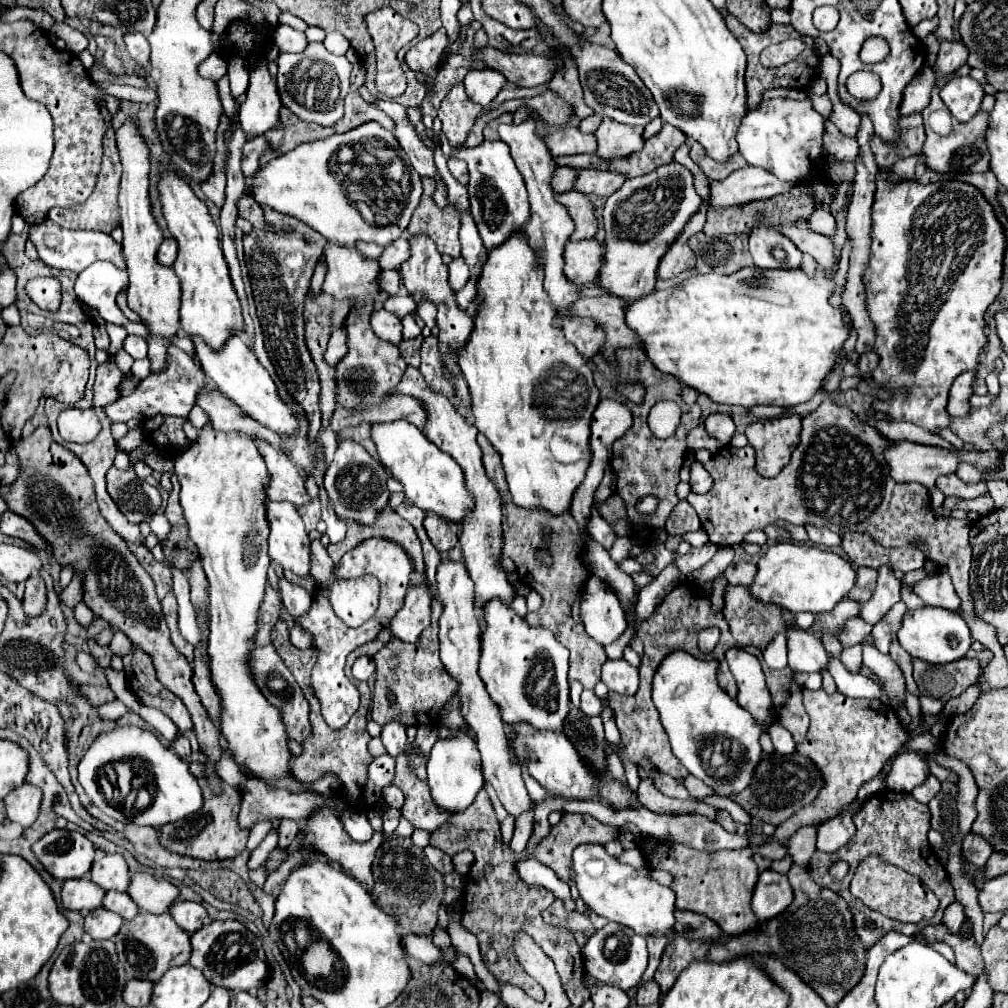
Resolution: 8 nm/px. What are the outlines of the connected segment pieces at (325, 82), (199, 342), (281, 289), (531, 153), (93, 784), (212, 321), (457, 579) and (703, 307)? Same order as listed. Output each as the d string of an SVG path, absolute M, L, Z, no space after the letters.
M309 43L303 53L279 53L277 57L277 89L281 101L299 119L333 125L343 117L343 99L349 93L351 63L347 57L337 57L325 49L323 43Z
M233 333L219 351L211 349L201 337L193 337L193 345L195 345L195 357L197 357L201 369L227 399L231 399L235 405L245 409L247 415L253 417L255 421L259 421L279 433L289 433L289 435L297 433L297 425L299 425L297 417L289 411L289 405L285 405L279 399L279 395L275 393L275 383L271 381L269 373L257 361L257 357L245 345L245 341L239 333Z
M263 207L267 223L273 227L253 231L245 235L245 261L251 277L253 299L257 303L257 317L265 335L265 349L275 367L275 373L285 383L287 393L299 403L309 421L309 441L317 439L321 429L319 411L319 377L313 359L305 347L305 323L303 323L303 303L305 293L313 275L313 269L323 255L327 239L311 231L305 223L291 219L289 215L277 215L269 207Z
M525 121L521 125L499 125L499 137L503 143L509 145L511 157L519 169L519 173L525 179L525 185L529 187L529 203L531 203L531 223L527 223L527 229L523 233L527 235L529 245L535 249L539 263L545 271L545 291L551 297L551 303L557 311L567 311L575 299L579 299L577 291L583 287L575 287L573 283L567 283L563 279L563 245L569 239L575 225L571 223L571 217L567 217L567 211L555 203L555 193L551 191L551 175L555 169L553 157L547 151L541 137L535 135L535 123Z
M129 725L129 727L117 727L109 733L103 733L101 737L103 739L99 739L99 737L95 739L95 743L89 747L89 751L85 753L85 757L79 763L79 783L83 785L83 789L89 797L101 799L101 785L97 783L101 767L105 767L107 763L121 761L121 759L141 759L148 761L157 789L155 789L155 797L153 797L150 808L137 813L137 825L159 829L163 823L173 823L173 821L179 821L179 819L199 811L199 807L203 805L203 797L201 797L201 789L197 785L197 779L189 773L189 765L185 761L181 761L171 749L163 747L151 731L143 731L139 727Z
M159 167L159 201L161 213L167 221L171 237L179 245L173 271L181 281L181 327L187 335L203 335L211 347L219 347L227 339L227 331L243 331L241 303L231 287L227 263L219 245L219 229L213 223L205 203L193 193L193 189L173 169Z
M447 557L441 559L437 567L437 597L443 603L445 611L439 619L439 641L441 641L441 661L445 665L445 671L459 681L459 701L461 701L461 715L465 723L477 731L477 749L481 753L483 763L483 775L493 785L493 789L499 795L499 801L507 809L507 813L517 819L521 813L527 813L531 809L531 797L525 789L521 767L513 761L513 751L509 747L507 729L501 721L499 707L491 701L487 695L485 683L481 681L477 673L479 663L479 615L475 613L473 605L473 581L465 569L463 563L451 561Z
M847 238L843 248L840 260L840 268L835 275L833 281L825 279L823 271L817 269L815 279L809 279L805 275L803 269L799 271L763 271L763 269L755 269L755 267L747 267L743 271L737 271L735 275L717 275L717 273L709 273L709 275L695 275L685 279L681 285L675 285L671 289L663 289L663 291L653 291L643 299L637 299L633 303L629 303L625 307L625 323L631 331L637 333L643 351L647 355L647 359L665 375L675 377L679 383L705 393L711 401L721 403L721 405L739 405L739 407L755 407L755 405L779 405L779 407L795 407L799 403L805 403L809 399L815 397L815 393L821 391L821 383L825 379L825 375L833 369L833 365L839 361L837 351L841 349L841 345L845 343L845 339L849 337L849 331L841 319L841 309L835 309L829 305L829 297L833 295L833 289L836 287L844 287L846 285L846 275L849 267L849 256L851 251L851 239Z

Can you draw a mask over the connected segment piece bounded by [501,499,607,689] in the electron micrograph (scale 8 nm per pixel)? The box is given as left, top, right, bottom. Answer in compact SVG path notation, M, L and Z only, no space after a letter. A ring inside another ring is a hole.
M505 499L503 501L503 557L509 557L515 567L517 567L517 573L519 577L533 589L537 591L541 597L543 597L543 605L539 607L537 613L527 613L525 619L527 623L531 625L537 625L537 627L547 627L555 633L555 639L559 639L559 643L563 643L569 651L571 651L571 659L569 659L569 679L577 679L583 683L585 689L593 689L595 683L599 683L599 671L601 671L601 665L605 663L607 655L603 651L603 646L598 644L592 638L590 638L585 629L583 629L583 621L579 617L579 603L581 603L581 591L585 587L585 565L583 565L583 545L579 543L579 527L575 523L575 519L571 517L571 513L567 515L551 515L547 511L527 511L523 507L517 507L511 499ZM537 547L543 547L547 549L551 555L553 555L553 565L551 567L545 567L541 565L535 557L533 557L533 551Z

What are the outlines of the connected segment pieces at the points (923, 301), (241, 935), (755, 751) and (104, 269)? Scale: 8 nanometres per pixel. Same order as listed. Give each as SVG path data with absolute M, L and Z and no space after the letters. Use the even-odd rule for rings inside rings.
M881 171L875 183L879 191L875 193L873 203L871 253L863 273L863 285L865 307L877 335L873 353L879 355L879 363L869 377L891 395L871 407L873 411L885 413L891 421L911 421L925 431L939 435L939 431L947 429L951 423L945 409L951 383L957 375L979 367L979 355L987 345L987 335L983 333L985 311L1001 291L1005 251L1003 227L995 219L993 207L973 185L959 181L927 185L905 181L891 185L887 181L887 171Z
M235 919L209 921L199 931L191 933L191 959L189 963L203 971L211 985L225 987L229 991L255 993L269 977L269 965L261 939L255 937L243 923Z
M675 651L663 659L659 665L655 679L653 679L653 703L661 715L661 723L669 735L673 753L677 759L685 765L685 769L701 779L705 785L715 789L715 795L731 797L741 793L751 785L751 779L755 775L755 769L761 761L761 743L759 737L767 731L765 725L757 723L751 713L747 713L743 707L737 705L735 699L731 699L717 683L715 679L717 663L715 661L701 661L685 651ZM717 737L729 737L731 741L737 741L747 751L747 763L731 775L727 781L719 781L715 777L709 777L707 771L701 765L701 751L709 741L715 741Z
M97 261L91 267L87 267L83 273L79 273L75 283L75 293L85 305L95 307L107 323L121 325L128 334L136 334L148 339L147 327L142 323L129 321L117 306L117 293L127 289L127 285L129 285L127 269L117 269L113 263Z

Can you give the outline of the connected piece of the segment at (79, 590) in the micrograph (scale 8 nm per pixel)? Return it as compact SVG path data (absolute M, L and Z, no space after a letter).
M75 575L71 579L71 583L59 593L59 599L67 607L75 607L83 599L83 577L81 575Z

